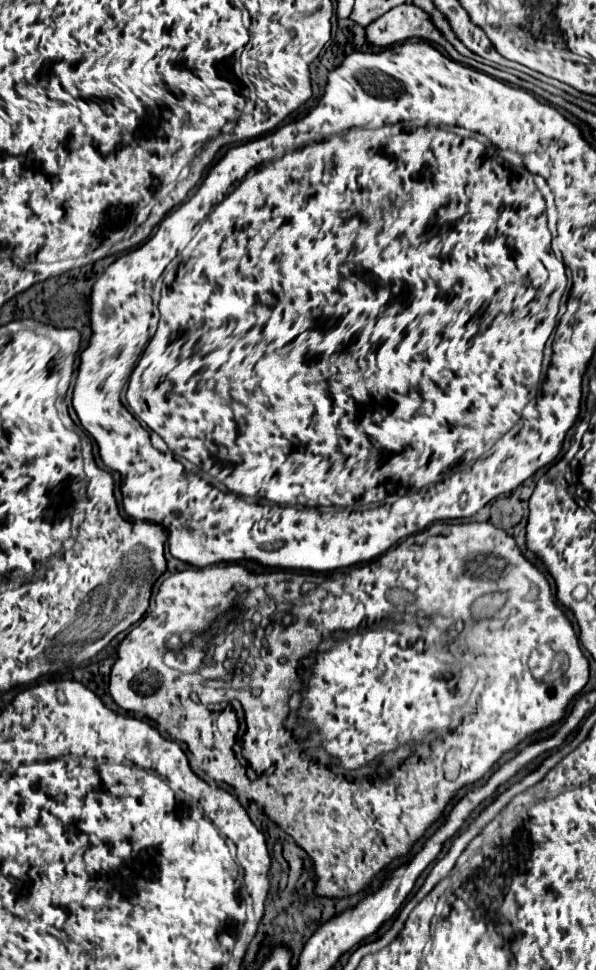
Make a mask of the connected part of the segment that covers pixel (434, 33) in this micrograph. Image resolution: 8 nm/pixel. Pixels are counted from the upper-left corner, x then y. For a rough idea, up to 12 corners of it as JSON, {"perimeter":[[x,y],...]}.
{"perimeter":[[413,4],[391,8],[365,30],[375,46],[423,38],[441,44],[461,64],[461,56]]}

